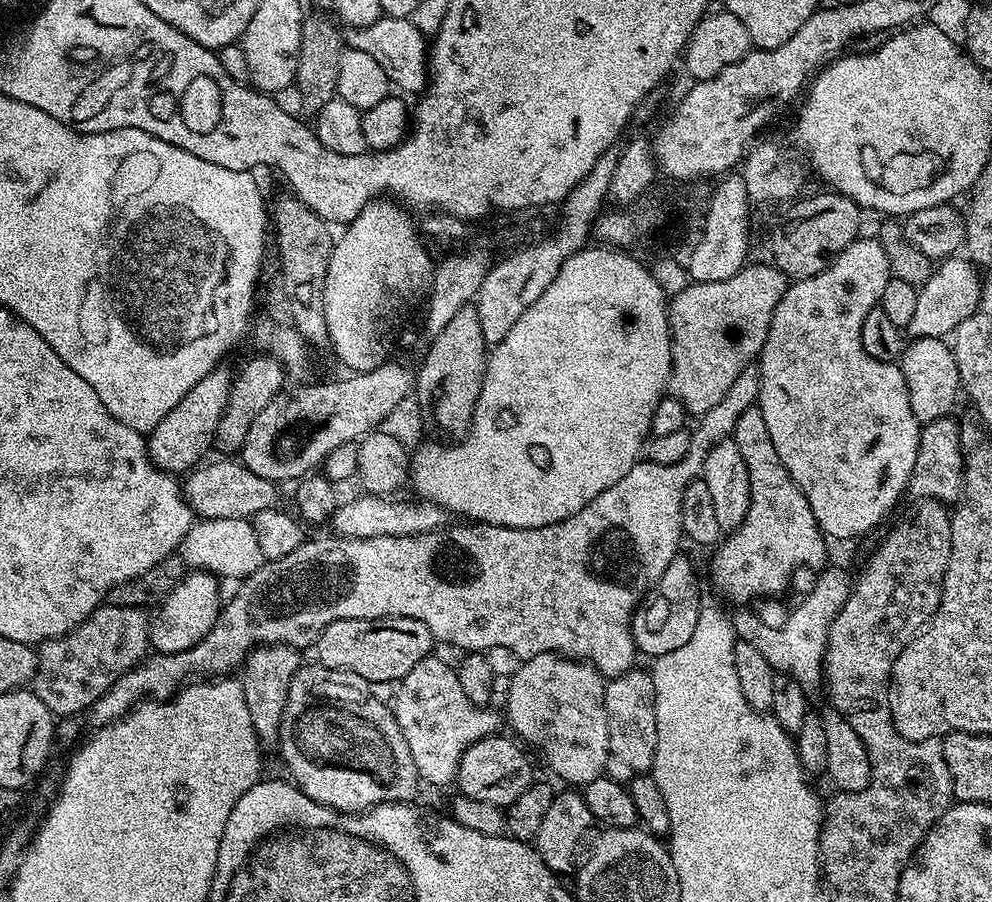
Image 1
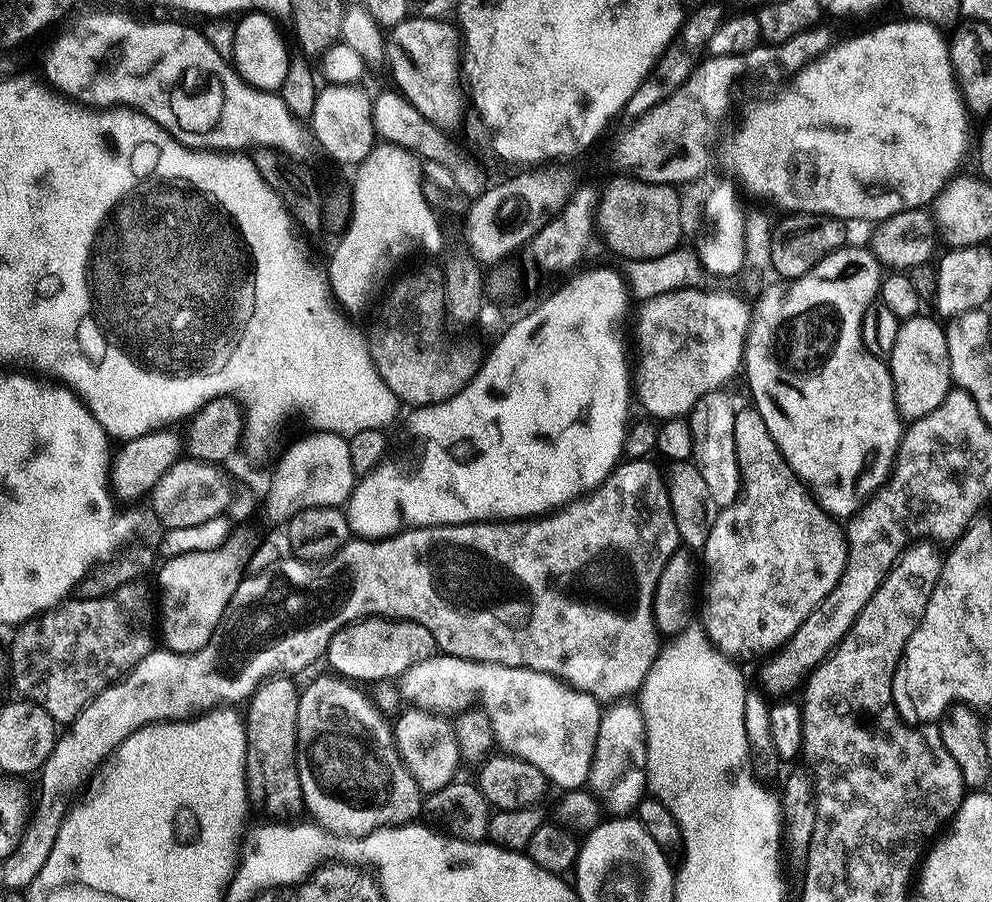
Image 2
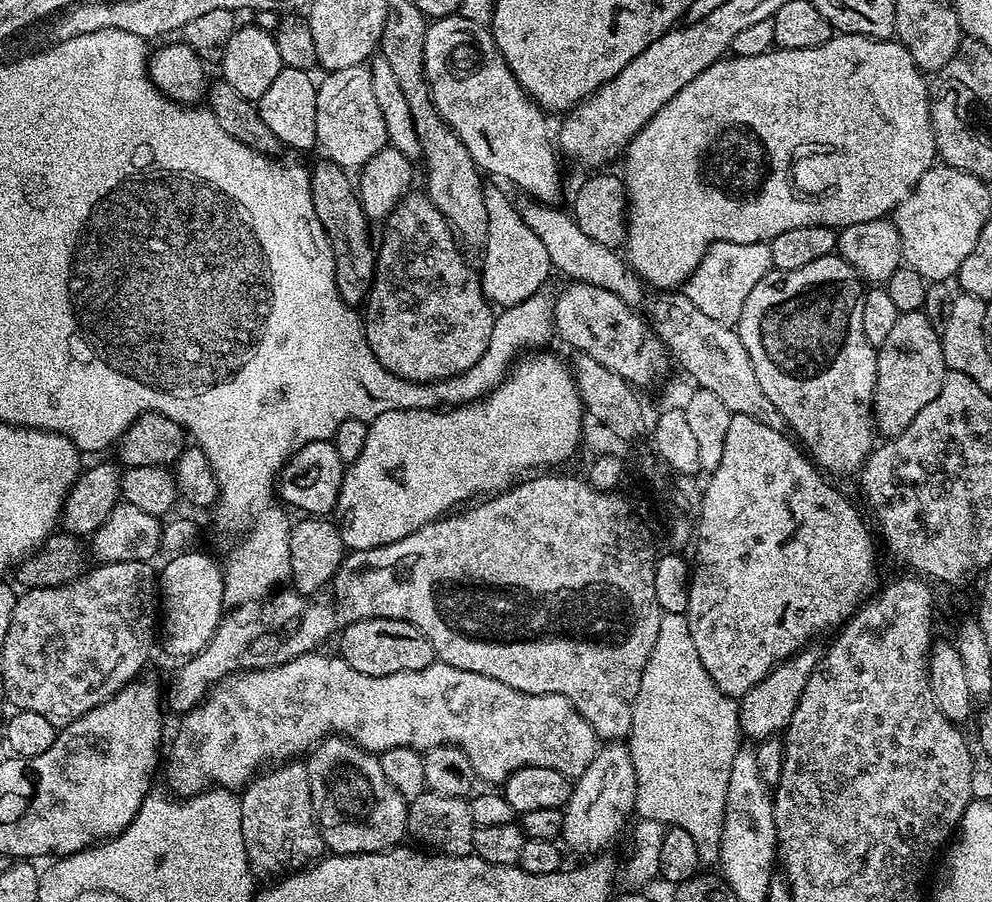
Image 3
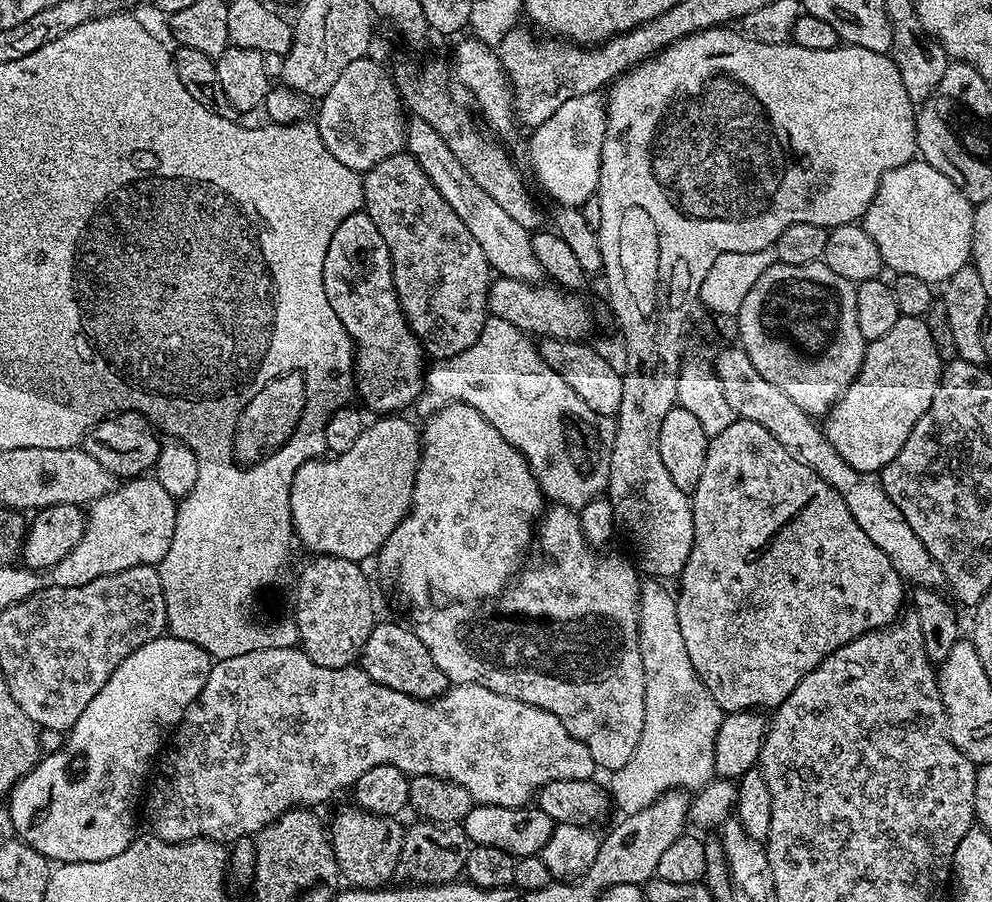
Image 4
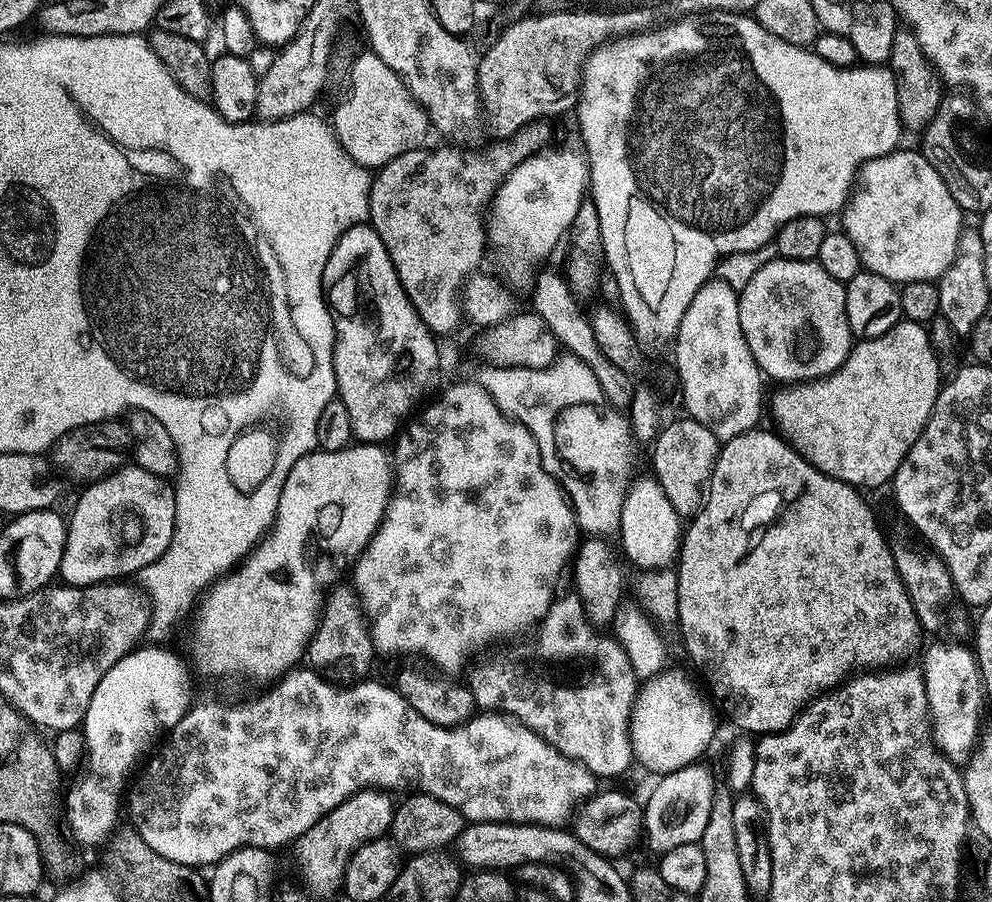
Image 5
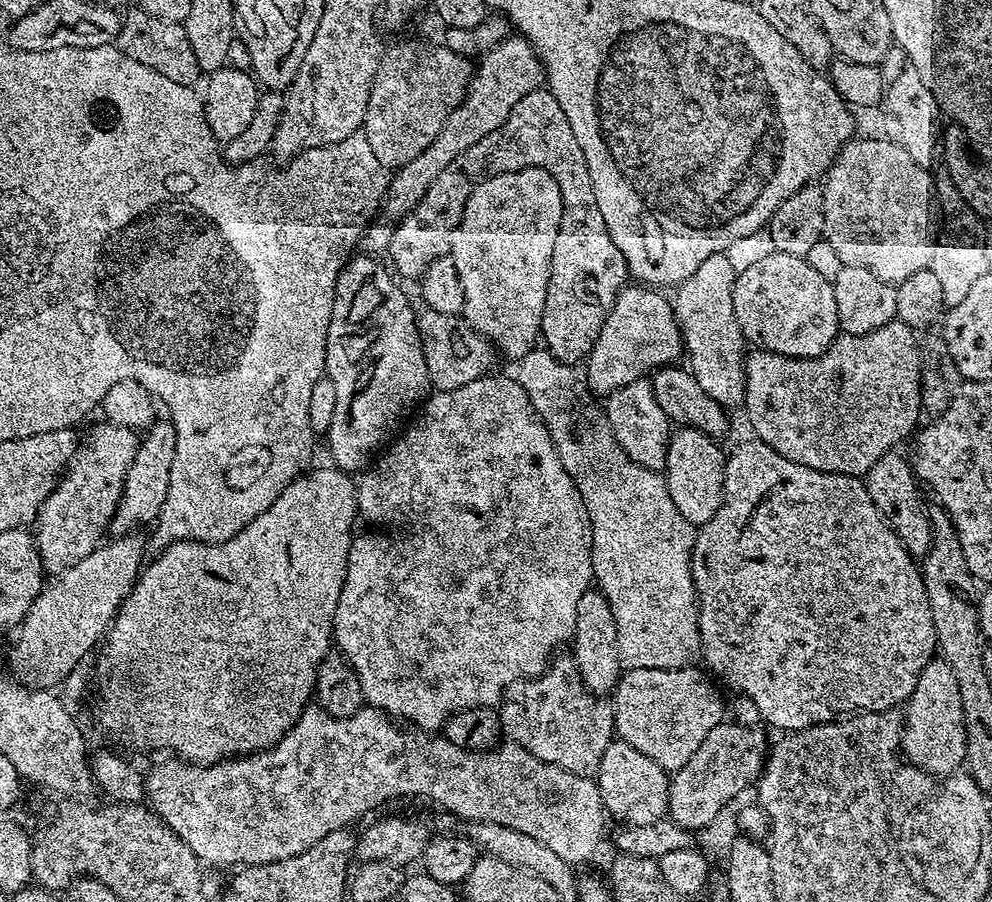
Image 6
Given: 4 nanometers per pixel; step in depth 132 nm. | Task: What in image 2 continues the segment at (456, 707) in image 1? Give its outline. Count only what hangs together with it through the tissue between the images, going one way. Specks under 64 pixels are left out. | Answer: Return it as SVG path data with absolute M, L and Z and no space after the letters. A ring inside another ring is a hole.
M411 707L408 712L394 720L396 749L421 793L431 794L442 790L457 779L456 766L461 765L460 751L452 733L452 724L441 715Z

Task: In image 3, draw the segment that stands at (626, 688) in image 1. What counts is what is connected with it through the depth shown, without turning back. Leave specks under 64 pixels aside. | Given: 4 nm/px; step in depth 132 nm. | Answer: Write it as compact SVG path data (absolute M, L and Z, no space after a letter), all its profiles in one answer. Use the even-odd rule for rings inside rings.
M608 742L603 746L597 747L596 757L586 766L586 770L581 776L575 777L574 787L567 804L562 809L564 821L560 823L559 835L564 836L562 844L565 849L568 848L580 858L592 858L597 854L603 853L604 848L620 831L624 828L624 823L636 811L636 779L634 778L634 762L628 749L627 743Z

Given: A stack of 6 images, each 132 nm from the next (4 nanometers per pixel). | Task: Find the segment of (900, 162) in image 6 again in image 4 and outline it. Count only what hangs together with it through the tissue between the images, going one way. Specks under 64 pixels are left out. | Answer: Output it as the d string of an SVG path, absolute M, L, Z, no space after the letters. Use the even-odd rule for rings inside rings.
M915 159L910 161L908 164L903 164L902 166L898 166L894 170L890 170L885 176L882 178L882 182L878 186L878 190L874 194L874 198L870 202L870 206L866 210L866 214L864 215L864 219L862 221L864 229L866 230L866 234L870 234L870 238L874 238L874 246L878 246L878 252L882 254L882 258L884 259L884 268L890 270L893 268L893 273L896 274L914 274L914 278L922 278L928 284L933 286L939 285L941 282L946 282L952 277L954 274L958 274L958 270L962 270L963 268L969 267L971 258L972 258L972 231L974 230L974 205L971 200L966 198L966 194L962 194L962 190L958 190L958 186L954 186L954 182L950 182L950 178L946 178L946 174L941 174L939 170L934 170L934 166L930 166L926 161L922 159Z

